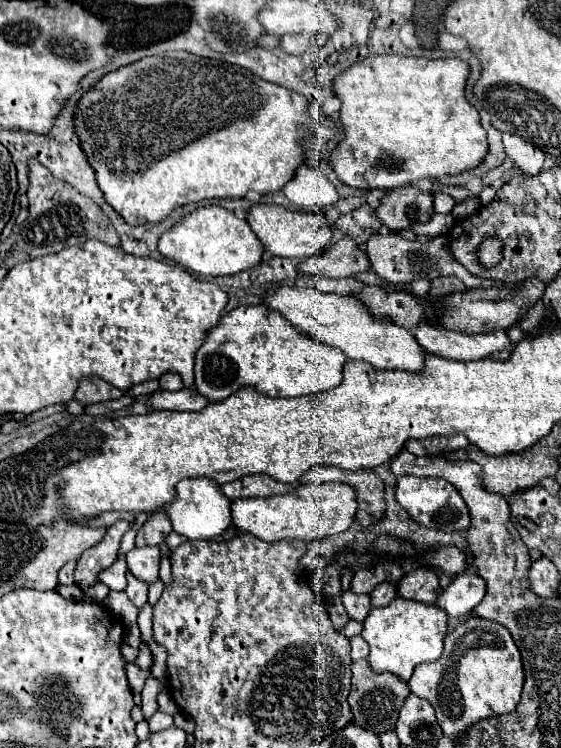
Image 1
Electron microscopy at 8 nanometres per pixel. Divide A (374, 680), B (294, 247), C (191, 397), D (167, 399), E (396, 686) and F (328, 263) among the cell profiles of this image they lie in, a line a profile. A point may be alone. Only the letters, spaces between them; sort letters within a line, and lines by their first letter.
A E
B
C D
F

